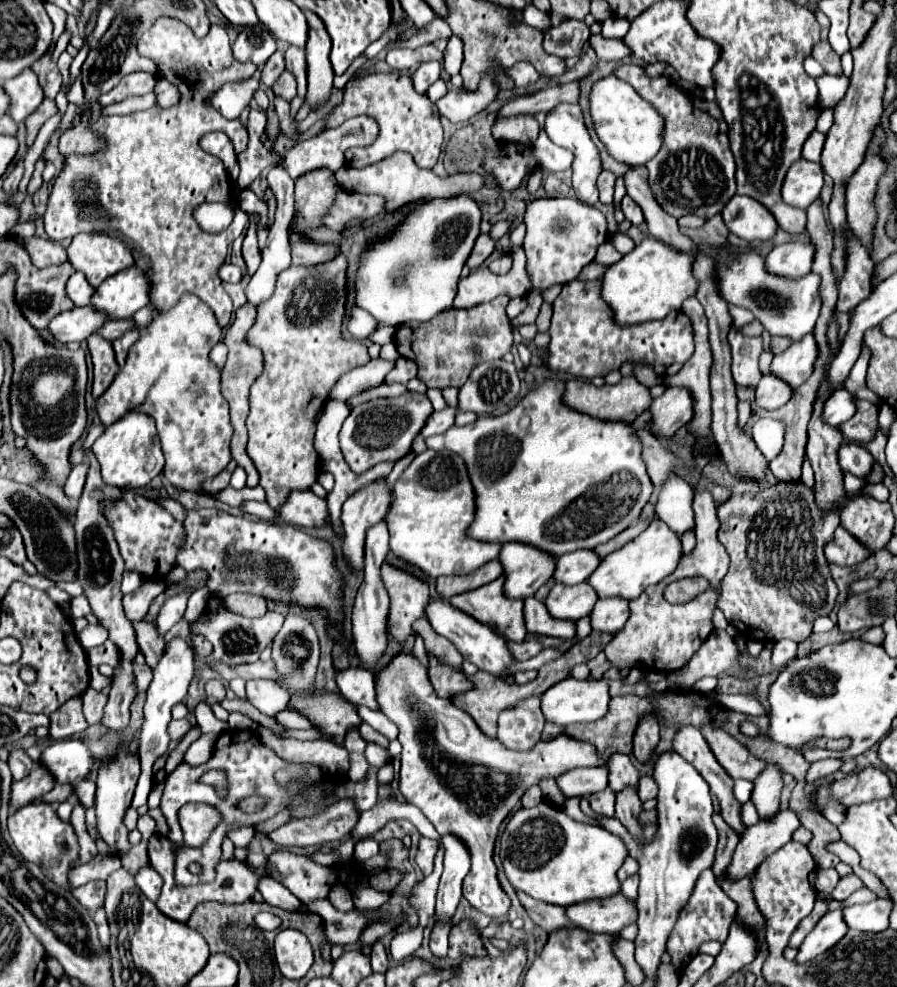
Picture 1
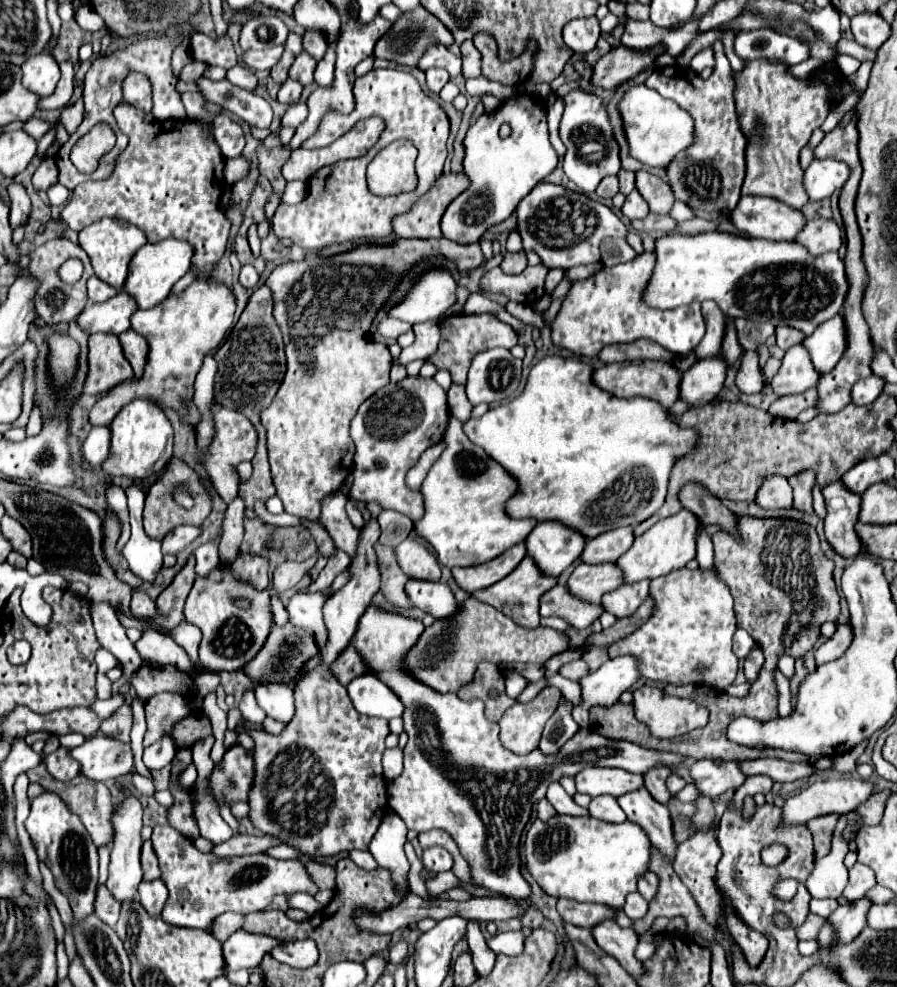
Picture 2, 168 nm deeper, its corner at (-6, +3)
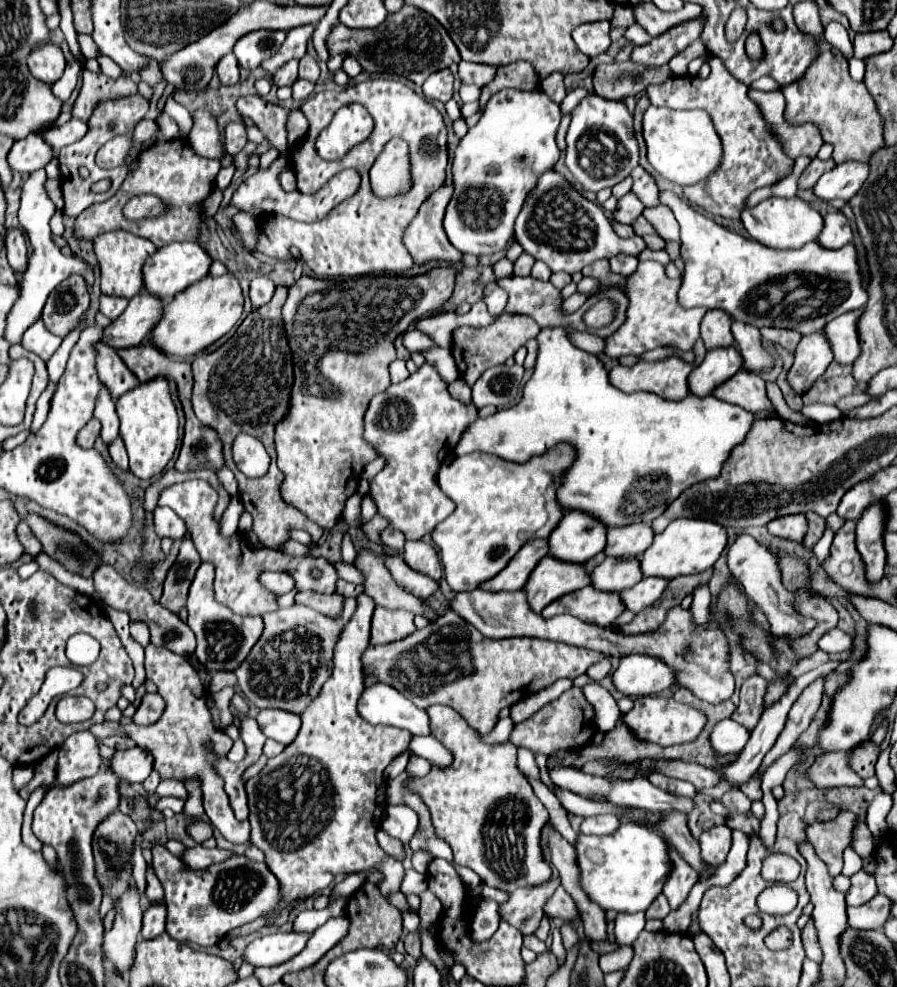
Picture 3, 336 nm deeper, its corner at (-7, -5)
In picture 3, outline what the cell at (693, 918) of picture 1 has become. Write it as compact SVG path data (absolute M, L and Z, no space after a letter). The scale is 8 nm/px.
M713 826L699 836L703 860L717 870L731 848L731 830L727 826Z

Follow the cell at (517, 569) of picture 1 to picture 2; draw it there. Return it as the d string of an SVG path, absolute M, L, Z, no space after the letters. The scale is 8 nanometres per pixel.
M540 522L526 538L526 556L530 556L544 576L560 576L584 550L584 536L562 526L560 522Z

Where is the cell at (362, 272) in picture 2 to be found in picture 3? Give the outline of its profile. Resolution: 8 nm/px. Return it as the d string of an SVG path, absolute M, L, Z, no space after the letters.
M441 266L441 268L433 268L431 272L423 274L423 276L413 276L413 278L407 278L407 276L363 276L363 278L349 278L349 280L319 280L319 278L309 278L309 276L301 276L291 288L289 288L289 298L283 306L283 320L285 320L285 330L287 330L287 338L289 338L289 346L291 346L291 352L293 352L293 364L295 364L295 384L293 384L293 390L291 390L291 408L289 408L289 414L285 416L283 422L277 424L277 430L275 430L275 444L277 444L277 466L279 470L285 474L285 480L281 484L281 496L287 504L295 506L297 510L305 512L313 522L317 522L321 528L325 530L331 530L337 522L339 522L339 516L345 508L345 500L357 492L357 486L359 486L359 480L361 480L361 474L363 474L363 468L367 462L375 460L379 454L377 450L373 450L365 438L363 438L363 414L369 406L369 400L379 394L379 392L385 392L389 388L389 364L395 360L395 338L399 334L403 334L413 322L419 322L421 318L425 316L431 316L435 314L445 300L451 298L451 292L453 292L453 280L455 280L455 270L451 266Z

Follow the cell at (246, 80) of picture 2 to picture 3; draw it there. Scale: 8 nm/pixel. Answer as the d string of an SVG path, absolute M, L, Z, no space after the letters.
M235 55L224 56L217 64L219 80L224 85L235 85L239 80L239 65Z

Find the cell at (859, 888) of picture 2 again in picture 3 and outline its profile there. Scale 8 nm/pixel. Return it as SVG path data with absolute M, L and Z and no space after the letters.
M859 870L851 876L851 888L847 890L847 906L861 906L869 902L875 894L877 894L875 878Z

